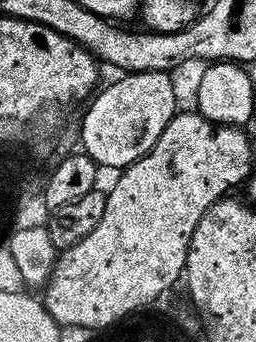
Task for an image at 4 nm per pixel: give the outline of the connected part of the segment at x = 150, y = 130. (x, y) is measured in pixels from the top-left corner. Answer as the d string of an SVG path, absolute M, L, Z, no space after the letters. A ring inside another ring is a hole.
M130 72L120 82L103 85L91 97L87 105L89 108L82 112L79 143L96 165L126 169L152 149L154 142L158 142L162 130L166 130L170 118L178 111L176 88L172 85L172 78L166 72Z

